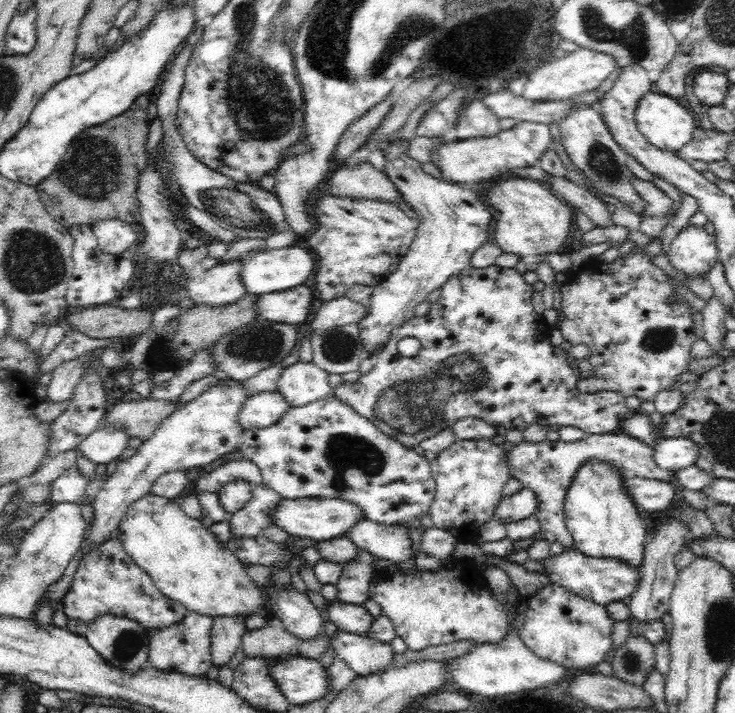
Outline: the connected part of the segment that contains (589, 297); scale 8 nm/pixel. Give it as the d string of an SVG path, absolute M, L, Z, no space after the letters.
M635 244L629 253L618 254L612 262L597 259L586 262L560 285L559 292L565 316L559 329L564 341L572 346L584 344L590 349L587 359L592 365L592 377L579 380L580 392L614 392L624 398L636 396L653 402L657 392L671 389L676 376L687 370L690 348L697 340L689 304L668 300L674 288L666 281L666 273L640 252L639 245Z

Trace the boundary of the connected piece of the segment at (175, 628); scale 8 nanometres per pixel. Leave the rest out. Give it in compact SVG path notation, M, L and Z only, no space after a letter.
M188 611L185 617L170 628L152 631L149 637L149 659L147 667L156 671L180 672L186 677L204 677L212 666L210 656L210 630L212 617L199 615L196 612Z

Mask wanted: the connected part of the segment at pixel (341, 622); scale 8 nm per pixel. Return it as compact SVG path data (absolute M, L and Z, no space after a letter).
M337 598L325 600L325 604L320 615L325 624L332 624L339 632L364 635L372 624L372 615L362 605L346 604Z

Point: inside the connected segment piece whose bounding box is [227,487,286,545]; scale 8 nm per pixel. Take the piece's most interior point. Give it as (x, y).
(251, 521)

